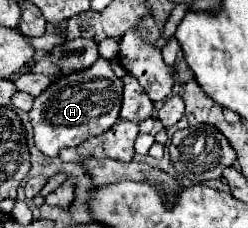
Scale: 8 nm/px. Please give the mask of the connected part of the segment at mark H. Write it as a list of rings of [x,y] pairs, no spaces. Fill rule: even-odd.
[[[97,63],[81,73],[71,73],[55,81],[43,95],[35,97],[33,109],[29,111],[29,119],[35,129],[35,145],[47,157],[57,157],[63,147],[77,147],[83,141],[97,137],[109,127],[113,127],[119,119],[123,85],[119,79],[111,79],[111,67],[107,63]]]

